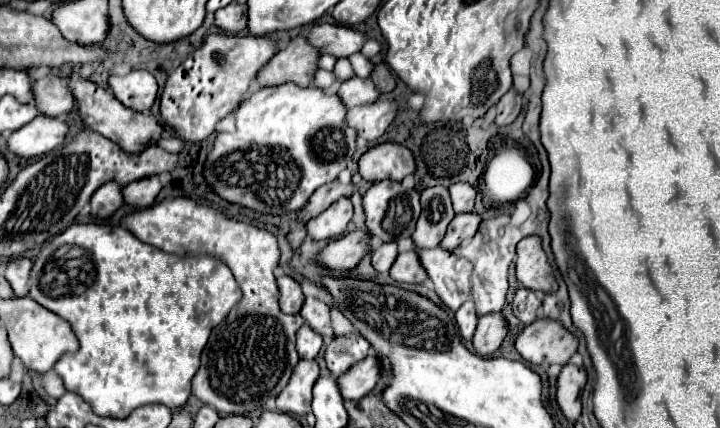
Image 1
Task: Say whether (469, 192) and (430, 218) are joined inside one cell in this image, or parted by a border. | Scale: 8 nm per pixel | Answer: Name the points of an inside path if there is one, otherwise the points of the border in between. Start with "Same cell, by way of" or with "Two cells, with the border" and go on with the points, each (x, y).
Two cells, with the border (449, 189), (452, 206), (455, 214)

